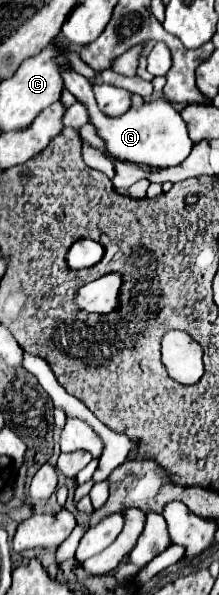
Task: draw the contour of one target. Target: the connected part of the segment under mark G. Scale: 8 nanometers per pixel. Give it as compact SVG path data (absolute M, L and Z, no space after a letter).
M64 66L60 68L62 78L66 88L80 100L86 104L88 112L90 112L90 122L96 126L98 134L106 140L106 152L118 160L128 160L128 162L144 162L156 168L170 168L170 166L178 166L182 160L186 160L186 156L192 150L192 140L188 138L188 130L186 130L186 122L182 120L180 112L164 98L146 102L142 108L134 108L128 110L126 114L118 116L118 118L106 118L98 108L96 108L96 100L94 100L94 92L92 92L92 84L78 74L74 68Z

